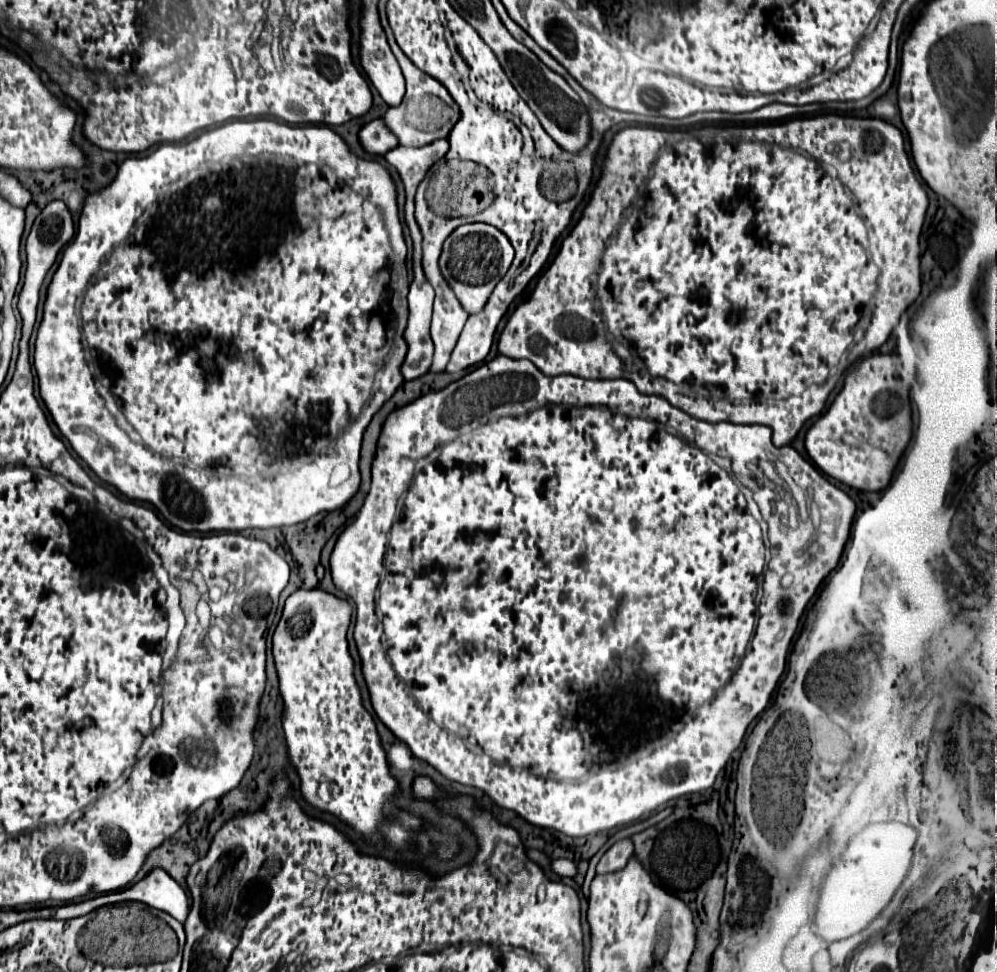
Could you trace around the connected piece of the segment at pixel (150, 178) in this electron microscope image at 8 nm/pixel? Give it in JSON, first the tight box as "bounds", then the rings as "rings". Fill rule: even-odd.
{"bounds":[35,118,409,532],"rings":[[[257,118],[257,119],[255,119],[255,120],[252,120],[252,121],[239,121],[239,120],[227,120],[227,122],[223,122],[223,124],[217,124],[217,126],[207,126],[207,128],[203,128],[203,130],[197,130],[197,132],[193,132],[193,134],[190,134],[190,135],[189,135],[189,136],[188,136],[188,137],[187,137],[187,138],[185,138],[185,140],[182,140],[182,141],[181,141],[181,142],[176,142],[176,143],[162,143],[162,144],[160,144],[160,145],[159,145],[159,146],[158,146],[158,147],[157,147],[157,150],[153,150],[153,152],[151,152],[151,154],[147,154],[147,156],[141,156],[141,158],[127,158],[127,160],[125,160],[125,162],[123,162],[123,164],[121,164],[121,166],[119,166],[119,172],[117,172],[117,176],[115,176],[115,180],[113,180],[113,182],[111,182],[111,186],[107,186],[107,188],[103,188],[103,190],[101,190],[101,192],[97,192],[97,194],[89,194],[89,198],[87,198],[87,200],[85,200],[85,206],[83,206],[83,212],[81,212],[81,218],[79,218],[79,230],[77,230],[77,234],[75,234],[75,238],[73,238],[73,242],[71,242],[71,244],[69,244],[69,246],[67,246],[67,248],[65,248],[65,252],[63,252],[63,258],[61,258],[61,264],[59,264],[59,268],[57,268],[57,272],[55,272],[55,274],[53,274],[53,280],[51,280],[51,284],[49,284],[49,292],[47,292],[47,300],[45,300],[45,306],[43,306],[43,320],[41,320],[41,324],[39,324],[39,330],[37,330],[37,340],[35,340],[35,370],[37,370],[37,378],[39,378],[39,394],[41,394],[41,398],[43,398],[43,402],[45,402],[45,406],[47,406],[47,410],[49,410],[49,414],[51,414],[51,416],[53,416],[53,422],[55,422],[55,424],[57,424],[57,428],[59,428],[59,430],[61,430],[61,434],[63,434],[63,436],[65,436],[65,438],[67,438],[67,440],[69,440],[69,444],[71,444],[71,446],[73,446],[73,450],[75,450],[75,452],[77,452],[77,454],[79,454],[79,458],[83,458],[83,460],[85,460],[85,462],[87,462],[87,464],[89,464],[89,466],[91,466],[91,468],[93,468],[93,470],[95,470],[95,472],[97,472],[97,476],[99,476],[99,478],[101,478],[101,480],[105,480],[105,482],[109,482],[109,484],[113,484],[113,486],[117,486],[117,490],[119,490],[119,492],[121,492],[121,494],[125,494],[125,496],[127,496],[127,498],[131,498],[131,500],[143,500],[143,502],[151,502],[151,504],[153,504],[153,506],[155,506],[155,508],[157,508],[157,510],[159,510],[159,512],[161,512],[161,516],[163,516],[163,518],[165,518],[165,520],[167,520],[167,522],[171,522],[171,524],[173,524],[173,526],[177,526],[177,528],[181,528],[181,530],[185,530],[185,532],[213,532],[213,531],[231,531],[231,532],[236,532],[236,531],[238,531],[238,532],[240,532],[240,531],[243,531],[243,530],[246,530],[246,529],[253,529],[253,528],[279,528],[279,526],[293,526],[293,524],[299,524],[299,522],[305,522],[305,520],[309,520],[309,518],[311,518],[311,516],[315,516],[315,514],[319,514],[319,512],[331,512],[331,510],[337,510],[337,508],[341,508],[341,506],[343,506],[343,504],[347,504],[347,502],[349,502],[349,500],[351,500],[351,498],[353,498],[353,496],[355,496],[355,492],[357,492],[357,490],[359,490],[359,484],[361,484],[361,476],[359,476],[359,448],[361,448],[361,438],[363,438],[363,432],[365,432],[365,428],[367,428],[367,424],[369,424],[369,422],[371,422],[371,418],[373,418],[373,414],[375,414],[375,412],[377,412],[377,410],[379,410],[379,408],[381,408],[381,406],[383,406],[383,402],[385,402],[385,400],[389,400],[389,399],[390,399],[390,398],[391,398],[391,396],[393,396],[393,394],[394,394],[394,393],[395,393],[395,392],[396,392],[396,390],[397,390],[397,389],[398,389],[398,388],[399,388],[399,387],[400,387],[400,386],[401,386],[401,385],[402,385],[402,384],[403,384],[403,382],[404,382],[404,378],[403,378],[403,376],[402,376],[402,374],[401,374],[401,372],[400,372],[400,367],[401,367],[401,365],[402,365],[402,364],[403,364],[403,361],[404,361],[404,358],[405,358],[405,355],[406,355],[406,353],[407,353],[407,348],[408,348],[408,346],[407,346],[407,343],[406,343],[406,342],[403,342],[403,336],[401,336],[401,334],[403,334],[403,330],[405,330],[405,326],[407,326],[407,316],[405,316],[405,314],[407,314],[407,290],[409,290],[409,282],[407,282],[407,278],[408,278],[408,277],[407,277],[407,268],[406,268],[406,257],[407,257],[407,246],[406,246],[406,243],[405,243],[405,239],[404,239],[404,236],[403,236],[403,226],[402,226],[402,223],[401,223],[401,221],[400,221],[400,218],[397,218],[397,214],[399,214],[399,210],[397,210],[397,200],[395,200],[395,198],[397,198],[397,196],[395,196],[395,194],[397,194],[397,192],[395,192],[395,184],[393,184],[393,180],[391,180],[391,176],[389,176],[389,172],[387,172],[387,170],[385,170],[385,168],[383,168],[383,166],[381,166],[381,164],[377,164],[377,162],[373,162],[373,160],[361,160],[361,158],[357,158],[357,156],[353,156],[353,154],[351,154],[351,152],[349,152],[349,148],[347,148],[347,144],[345,144],[345,142],[343,142],[343,140],[341,140],[341,138],[339,138],[339,136],[337,136],[337,134],[335,134],[335,132],[333,132],[333,130],[332,130],[332,129],[331,129],[331,128],[329,128],[329,127],[327,127],[327,126],[304,126],[304,127],[302,127],[302,126],[294,126],[294,125],[289,125],[289,124],[285,124],[285,123],[283,123],[283,124],[282,124],[282,123],[279,123],[279,122],[277,122],[277,121],[274,121],[274,120],[272,120],[272,121],[271,121],[271,120],[270,120],[270,119],[267,119],[267,120],[265,120],[265,119],[264,119],[264,118]],[[141,226],[149,226],[149,232],[153,232],[153,234],[141,234]],[[375,374],[377,374],[377,377],[378,377],[378,379],[379,379],[379,378],[380,378],[380,375],[381,375],[381,380],[380,380],[380,381],[379,381],[379,388],[377,388],[377,390],[375,390],[375,392],[373,392],[373,382],[375,382]],[[108,401],[111,401],[111,402],[113,402],[113,404],[114,404],[114,405],[116,405],[116,407],[118,407],[118,408],[120,408],[120,409],[121,409],[121,410],[120,410],[120,411],[121,411],[121,412],[122,412],[122,413],[123,413],[123,415],[124,415],[124,417],[125,417],[125,419],[126,419],[126,424],[128,424],[128,425],[130,425],[130,426],[132,426],[132,427],[133,427],[133,428],[134,428],[134,430],[135,430],[135,431],[137,431],[137,432],[138,432],[138,433],[139,433],[139,434],[140,434],[140,436],[141,436],[141,438],[140,438],[140,439],[139,439],[139,440],[136,440],[136,441],[134,441],[134,440],[132,440],[132,439],[131,439],[131,438],[129,438],[129,435],[128,435],[128,434],[127,434],[127,432],[125,432],[125,430],[124,430],[124,429],[122,429],[122,428],[119,428],[119,425],[118,425],[118,424],[117,424],[117,420],[116,420],[116,418],[115,418],[115,416],[114,416],[114,414],[113,414],[113,413],[111,413],[111,411],[110,411],[110,409],[109,409],[109,408],[108,408],[108,407],[109,407],[109,405],[110,405],[110,404],[111,404],[111,402],[109,402],[109,403],[108,403]]]}

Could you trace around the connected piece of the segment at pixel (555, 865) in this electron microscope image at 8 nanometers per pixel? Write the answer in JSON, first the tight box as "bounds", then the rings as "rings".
{"bounds":[551,858,575,878],"rings":[[[565,858],[551,860],[551,870],[559,876],[569,876],[569,878],[575,876],[575,864],[571,860],[565,860]]]}

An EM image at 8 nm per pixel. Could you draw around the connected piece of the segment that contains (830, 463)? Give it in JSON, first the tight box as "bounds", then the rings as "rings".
{"bounds":[805,354,915,492],"rings":[[[873,354],[861,360],[847,374],[843,390],[837,394],[829,410],[821,414],[805,434],[805,448],[811,460],[817,464],[817,468],[851,488],[867,492],[883,490],[889,484],[891,474],[911,440],[909,388],[913,380],[915,380],[915,368],[911,364],[905,364],[899,354]]]}

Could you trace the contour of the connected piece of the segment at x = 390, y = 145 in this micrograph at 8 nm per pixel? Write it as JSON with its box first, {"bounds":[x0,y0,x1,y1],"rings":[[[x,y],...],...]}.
{"bounds":[359,120,397,156],"rings":[[[373,120],[365,124],[359,132],[359,142],[369,154],[379,154],[383,156],[385,152],[393,150],[397,146],[397,138],[393,132],[389,132],[381,120]]]}

